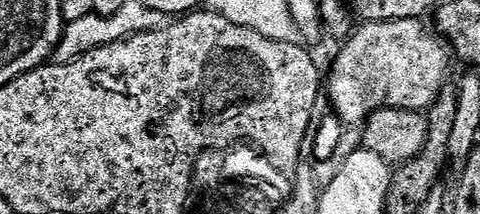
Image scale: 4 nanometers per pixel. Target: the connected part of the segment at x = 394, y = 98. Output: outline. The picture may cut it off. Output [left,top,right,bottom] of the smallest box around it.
[315,18,451,184]

